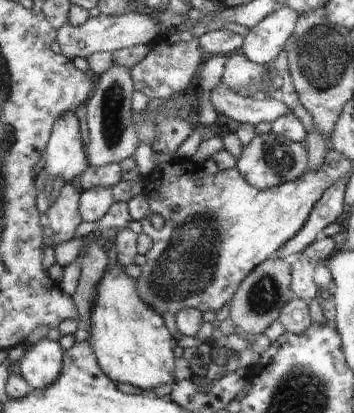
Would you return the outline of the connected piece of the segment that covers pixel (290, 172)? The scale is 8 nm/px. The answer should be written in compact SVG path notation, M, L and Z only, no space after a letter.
M267 132L254 136L248 146L242 148L241 157L236 161L236 169L252 188L267 191L283 182L295 181L306 172L306 151L299 143L289 143Z

